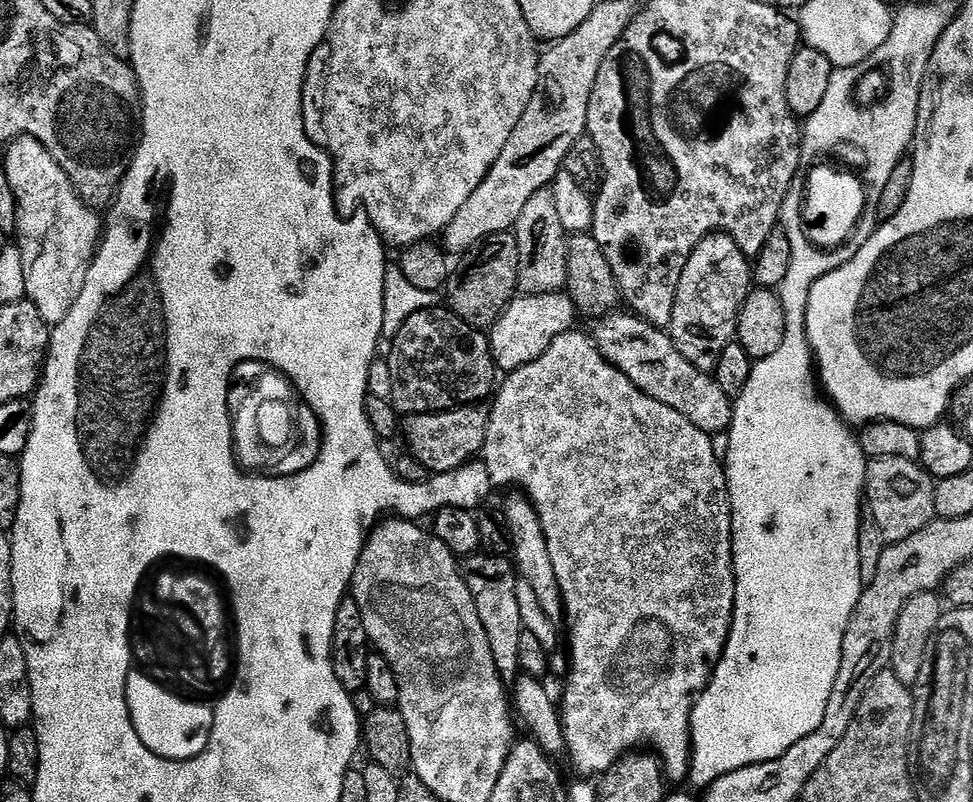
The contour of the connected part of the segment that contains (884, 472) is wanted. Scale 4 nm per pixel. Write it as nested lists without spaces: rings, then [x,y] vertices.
[[[910,458],[869,459],[866,474],[866,504],[878,522],[888,544],[897,544],[910,534],[918,534],[937,519],[934,496],[936,480],[919,460]]]

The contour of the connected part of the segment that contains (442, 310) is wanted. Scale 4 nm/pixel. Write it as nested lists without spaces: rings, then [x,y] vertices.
[[[437,306],[414,313],[390,340],[390,346],[390,403],[401,417],[476,406],[484,399],[487,401],[497,387],[498,369],[489,337],[481,329],[472,328],[465,320],[458,319],[447,307]]]

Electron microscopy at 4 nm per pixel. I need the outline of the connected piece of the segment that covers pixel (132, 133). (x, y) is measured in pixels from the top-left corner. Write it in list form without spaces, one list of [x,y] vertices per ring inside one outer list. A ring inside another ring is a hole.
[[[58,21],[53,33],[44,40],[26,38],[24,58],[12,80],[8,80],[8,90],[16,102],[24,106],[28,114],[28,126],[20,130],[20,136],[33,136],[48,147],[48,152],[63,166],[76,192],[89,206],[111,205],[115,201],[120,183],[136,157],[136,146],[140,143],[142,131],[142,101],[140,85],[136,83],[136,73],[131,63],[121,58],[102,42],[95,27],[76,29],[72,22]]]

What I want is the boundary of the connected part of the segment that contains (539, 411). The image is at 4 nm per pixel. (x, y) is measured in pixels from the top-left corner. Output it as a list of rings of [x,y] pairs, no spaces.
[[[579,330],[554,338],[542,358],[503,377],[490,404],[483,463],[490,470],[493,485],[517,484],[532,501],[544,526],[544,536],[560,583],[567,619],[572,619],[572,673],[566,676],[561,723],[579,775],[590,778],[608,772],[631,751],[651,748],[665,762],[665,777],[672,783],[691,775],[692,708],[724,654],[736,610],[736,575],[732,565],[732,500],[728,497],[725,465],[716,457],[713,437],[698,430],[690,418],[648,396],[610,363],[596,347],[595,339]]]

